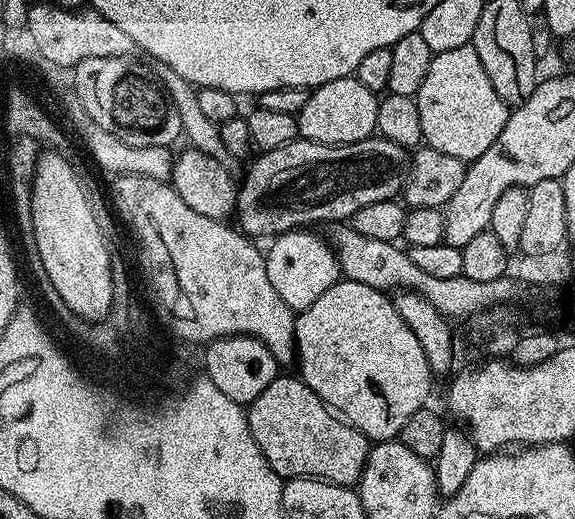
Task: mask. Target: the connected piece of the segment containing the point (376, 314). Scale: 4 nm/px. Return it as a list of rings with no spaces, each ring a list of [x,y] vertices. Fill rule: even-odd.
[[[340,278],[313,305],[295,317],[295,353],[298,378],[319,400],[338,413],[369,441],[398,440],[401,429],[413,413],[428,406],[433,376],[431,366],[421,349],[421,341],[413,337],[413,329],[401,321],[392,296],[364,283]]]

